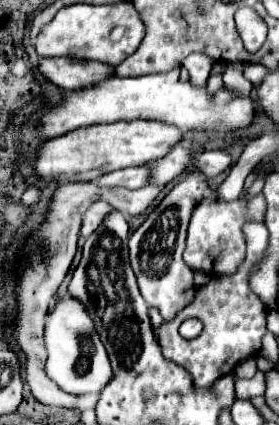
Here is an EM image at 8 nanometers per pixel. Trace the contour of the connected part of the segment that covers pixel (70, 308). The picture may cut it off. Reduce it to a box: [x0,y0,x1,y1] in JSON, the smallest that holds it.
[43,297,111,395]

